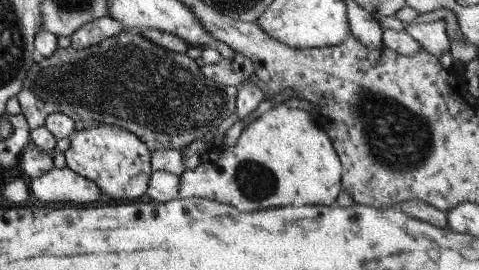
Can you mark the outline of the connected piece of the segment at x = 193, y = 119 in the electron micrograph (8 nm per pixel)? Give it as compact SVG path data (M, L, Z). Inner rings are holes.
M131 29L119 30L114 36L80 50L71 46L57 47L49 57L36 58L22 82L16 98L29 130L43 126L50 113L64 113L73 121L81 121L85 127L91 123L118 125L134 133L150 152L181 150L191 141L202 139L207 132L214 131L236 108L237 87L207 79L195 60L186 54L162 48Z

